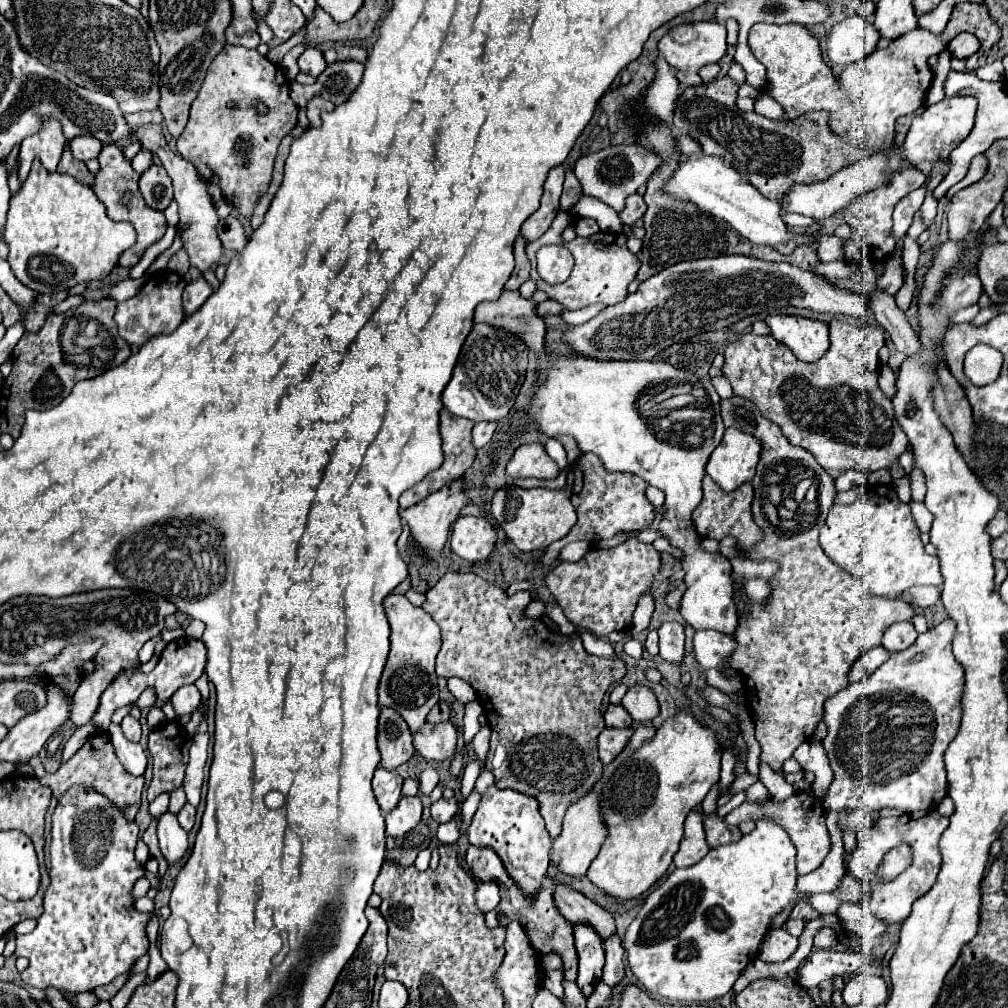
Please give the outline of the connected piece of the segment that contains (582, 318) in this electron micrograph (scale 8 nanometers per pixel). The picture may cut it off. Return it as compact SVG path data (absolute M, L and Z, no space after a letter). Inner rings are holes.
M597 303L576 311L564 309L560 316L566 323L569 323L570 325L581 325L591 318L595 317L605 308L606 305Z

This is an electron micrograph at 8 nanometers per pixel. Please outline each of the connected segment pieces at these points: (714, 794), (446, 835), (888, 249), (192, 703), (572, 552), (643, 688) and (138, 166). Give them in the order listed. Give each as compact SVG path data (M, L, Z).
M717 782L715 785L713 785L711 791L709 791L707 796L701 803L701 807L703 809L705 816L708 816L709 814L715 812L717 808L718 793L719 793L719 783Z
M455 817L451 819L449 823L445 825L439 825L437 829L437 839L445 845L453 845L457 839L459 839L459 825L461 825L461 817Z
M905 167L905 171L897 171L897 175L893 175L893 183L879 187L877 191L869 191L869 195L861 195L861 199L855 199L853 203L849 203L849 207L843 211L845 223L853 227L853 237L847 241L849 247L845 247L847 259L853 259L857 257L857 253L861 253L871 261L885 261L895 249L895 239L891 235L893 207L901 197L921 187L925 181L927 177L921 171L917 171L915 167Z
M195 685L179 687L171 697L171 705L175 709L175 719L181 719L181 715L189 715L197 707L199 701L201 701L201 693L197 691Z
M575 541L575 543L569 543L563 551L561 551L561 561L577 561L581 559L587 551L589 551L589 543L587 541Z
M641 683L629 687L621 705L639 723L647 723L659 715L659 703L655 699L655 693L647 685L641 685Z
M141 149L141 151L131 159L131 165L133 165L133 169L135 169L137 173L143 173L143 171L147 171L147 169L153 165L153 155L151 155L149 151Z

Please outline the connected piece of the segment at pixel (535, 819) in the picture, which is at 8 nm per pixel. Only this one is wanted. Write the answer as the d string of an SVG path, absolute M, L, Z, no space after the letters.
M485 767L479 773L475 791L481 795L481 801L467 831L471 845L491 847L501 857L507 873L515 879L515 883L523 889L523 893L529 897L535 895L547 875L549 851L551 851L551 837L539 813L537 799L513 789L497 789L493 783L493 775Z

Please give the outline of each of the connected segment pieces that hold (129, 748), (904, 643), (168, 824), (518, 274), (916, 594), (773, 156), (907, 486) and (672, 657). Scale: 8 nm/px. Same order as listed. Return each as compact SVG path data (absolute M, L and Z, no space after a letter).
M109 725L109 739L115 747L115 755L121 761L121 765L125 767L125 771L129 771L131 775L143 775L145 767L147 767L147 757L145 751L139 743L131 743L129 739L125 739L125 735L121 733L119 725Z
M899 621L899 623L893 623L885 635L883 635L883 647L887 651L903 651L907 647L911 647L911 643L917 639L917 631L913 627L911 621Z
M169 811L161 813L157 819L157 837L159 837L159 847L161 847L161 853L165 855L165 859L169 863L173 861L179 861L189 843L187 843L187 833L181 829L181 825L177 823L177 817Z
M519 235L517 241L515 241L515 269L513 269L511 277L509 277L509 281L505 283L505 289L517 291L519 285L529 277L531 265L529 265L529 257L525 253L525 247L527 247L527 239L523 235Z
M915 587L905 593L905 601L909 601L913 607L933 607L935 603L941 601L941 589L939 587Z
M959 3L939 37L925 29L915 29L891 41L889 47L877 49L873 55L847 65L837 77L839 87L861 107L861 117L849 123L847 135L833 133L829 111L809 111L793 121L771 121L757 113L743 113L735 105L739 85L731 77L687 87L675 101L673 127L685 129L687 135L701 145L705 155L721 157L753 187L757 187L757 191L777 201L793 183L823 181L849 163L857 163L881 149L889 149L893 145L893 127L897 117L913 113L925 101L933 79L927 59L939 55L941 49L961 31L973 33L981 41L983 49L989 49L1001 37L1001 29L989 17L985 5Z
M905 475L905 477L897 479L897 481L895 481L895 491L897 491L897 495L901 497L901 501L909 503L909 501L911 501L911 477Z
M669 621L659 627L659 655L665 661L679 663L683 657L683 643L685 643L685 627L681 623Z

